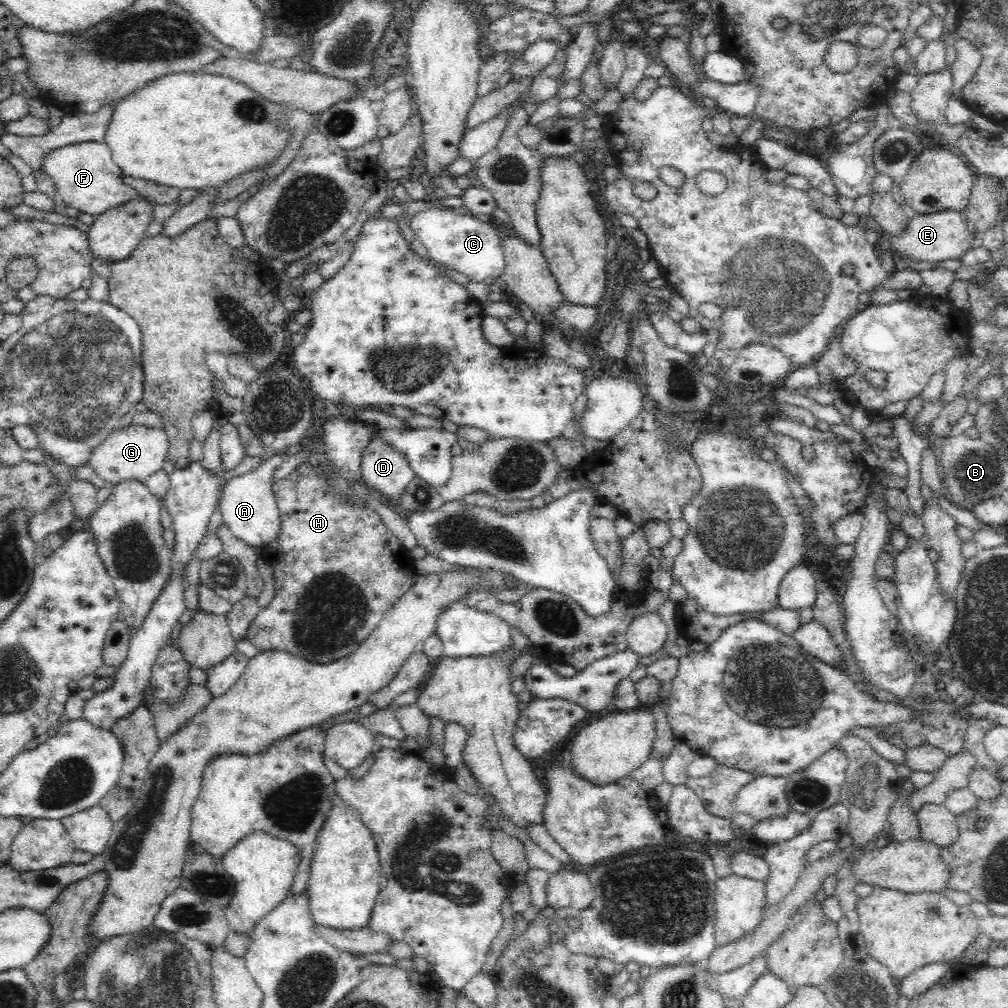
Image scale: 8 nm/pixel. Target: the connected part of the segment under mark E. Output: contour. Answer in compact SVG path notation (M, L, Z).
M956 210L916 215L899 235L892 235L892 240L890 240L893 254L910 256L914 260L924 260L924 262L958 259L967 250L979 245L979 241L972 225L968 225L965 212Z

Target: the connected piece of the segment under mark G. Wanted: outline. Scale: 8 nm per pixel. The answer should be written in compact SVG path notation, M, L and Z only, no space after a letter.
M140 424L118 426L96 448L92 449L86 464L95 470L95 473L112 486L127 480L144 481L162 469L167 458L168 437L165 429L148 428Z

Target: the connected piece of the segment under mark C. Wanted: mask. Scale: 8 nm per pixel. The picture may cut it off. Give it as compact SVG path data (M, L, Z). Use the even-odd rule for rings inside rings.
M424 210L408 220L410 230L420 240L434 263L444 264L465 274L469 282L484 282L490 276L499 277L505 269L505 256L496 228L480 217L462 216L451 210Z

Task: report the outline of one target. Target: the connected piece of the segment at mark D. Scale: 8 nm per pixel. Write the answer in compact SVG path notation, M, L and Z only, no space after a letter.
M374 432L360 454L360 472L362 482L374 488L382 500L390 502L398 499L398 494L402 494L415 476L404 454L386 442L379 432Z

